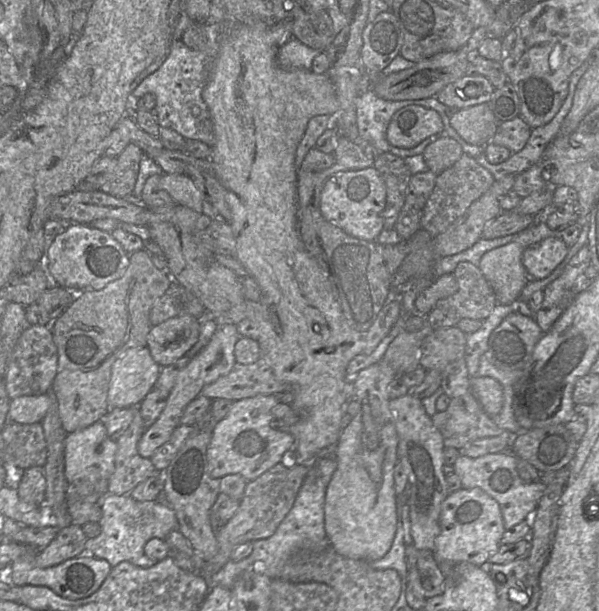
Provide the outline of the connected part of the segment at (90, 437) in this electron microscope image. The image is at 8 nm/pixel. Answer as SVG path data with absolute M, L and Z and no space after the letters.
M102 421L67 434L65 477L68 483L110 479L115 471L117 442L110 439Z

